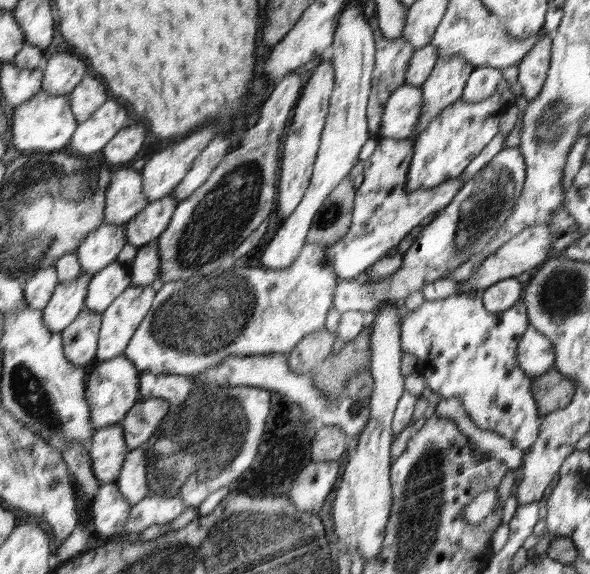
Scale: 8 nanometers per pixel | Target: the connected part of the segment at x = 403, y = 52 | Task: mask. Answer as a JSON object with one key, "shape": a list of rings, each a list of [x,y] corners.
{"shape":[[[375,28],[375,42],[379,42],[379,62],[375,62],[375,94],[371,94],[371,106],[367,105],[366,114],[371,114],[371,134],[378,136],[386,102],[400,86],[406,84],[406,73],[411,54],[417,49],[403,37],[397,40],[385,38],[380,28]]]}

